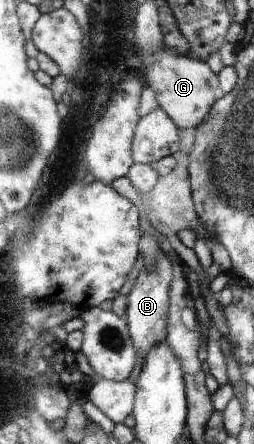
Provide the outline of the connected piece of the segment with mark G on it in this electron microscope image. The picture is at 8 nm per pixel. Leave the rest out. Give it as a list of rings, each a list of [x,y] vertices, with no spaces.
[[[172,51],[155,53],[155,65],[147,67],[147,83],[156,95],[160,108],[166,111],[181,129],[199,127],[219,97],[218,74],[214,74],[206,61],[180,56]]]

